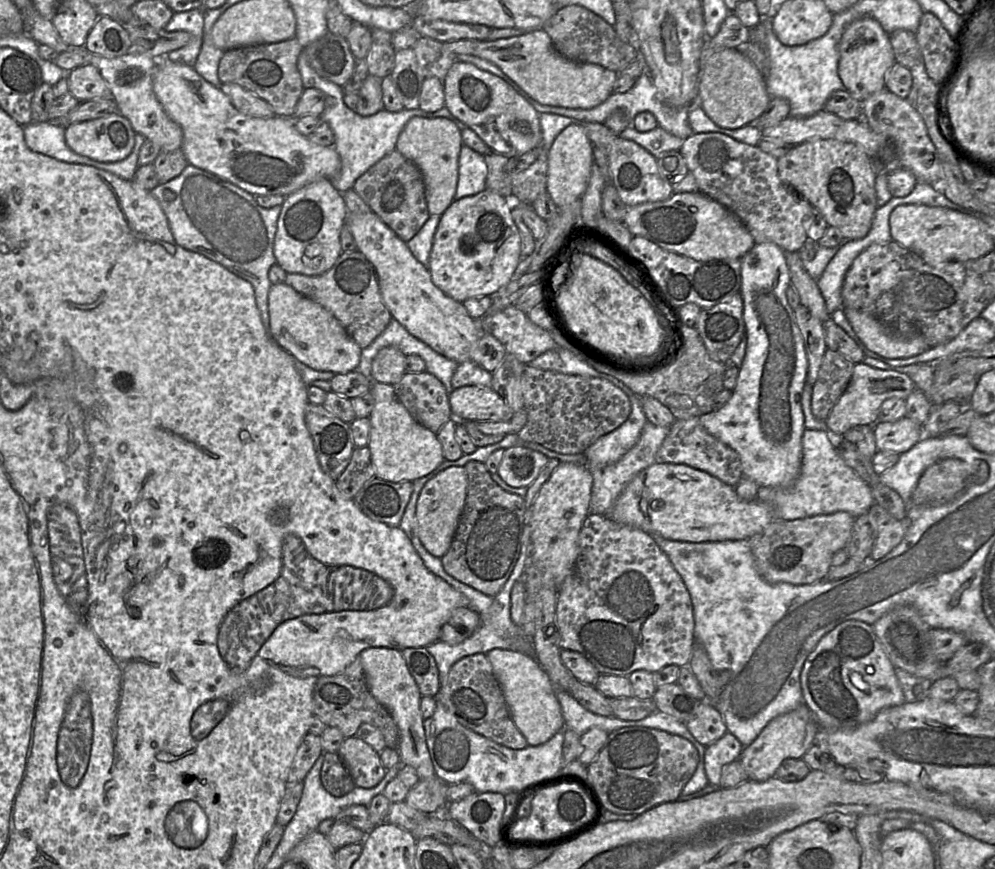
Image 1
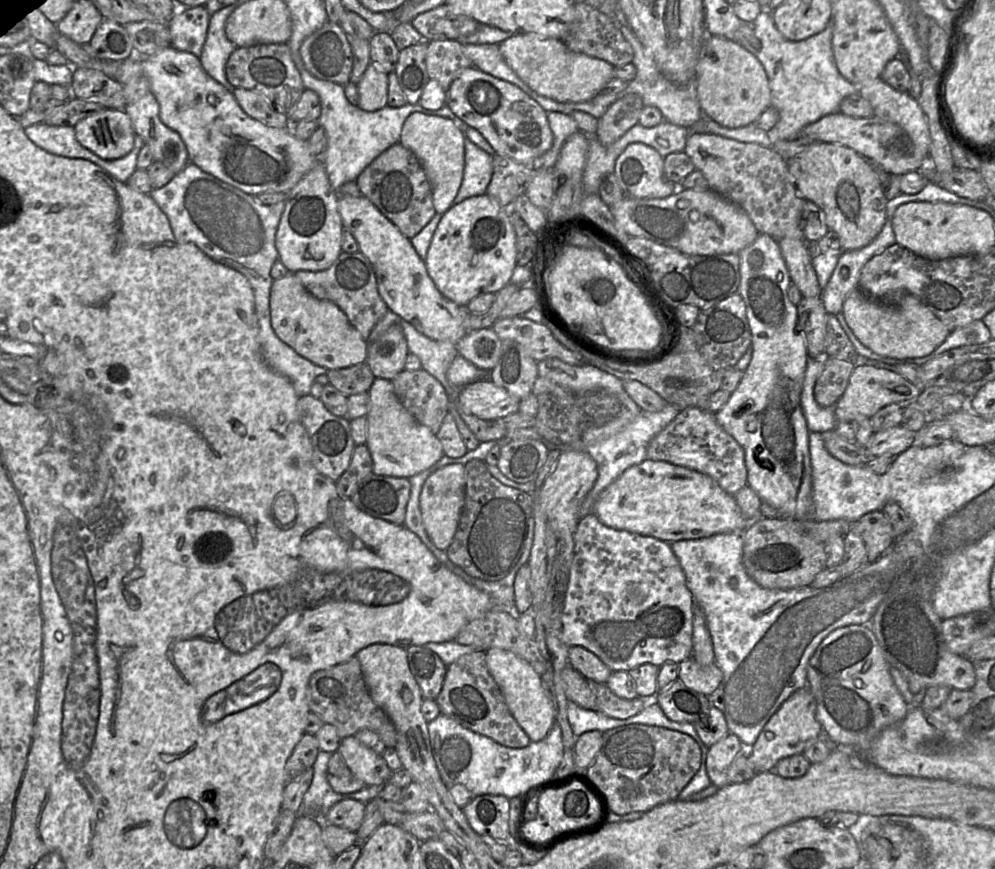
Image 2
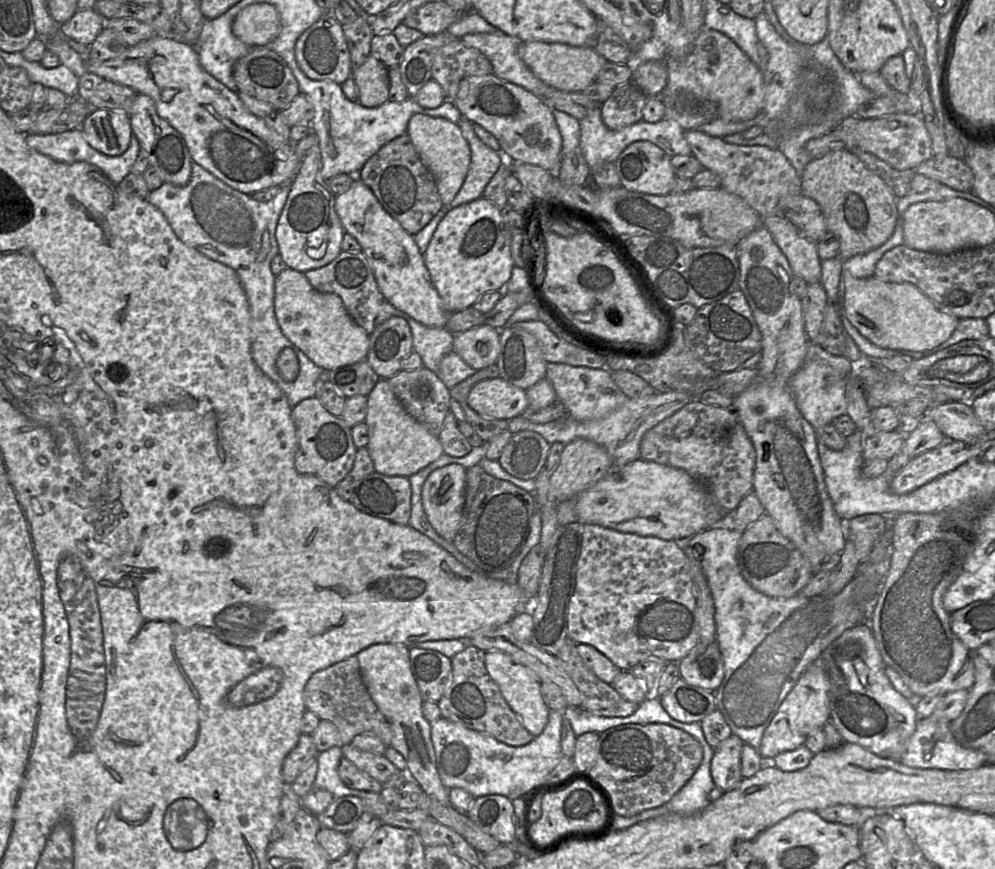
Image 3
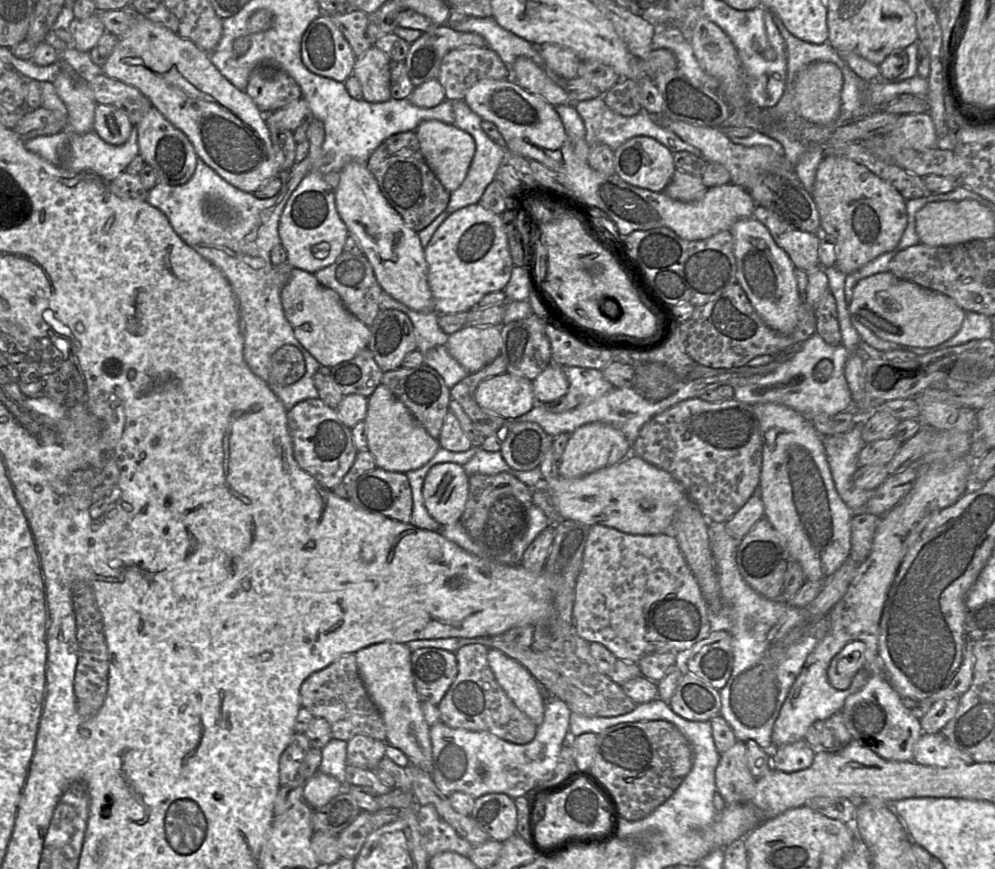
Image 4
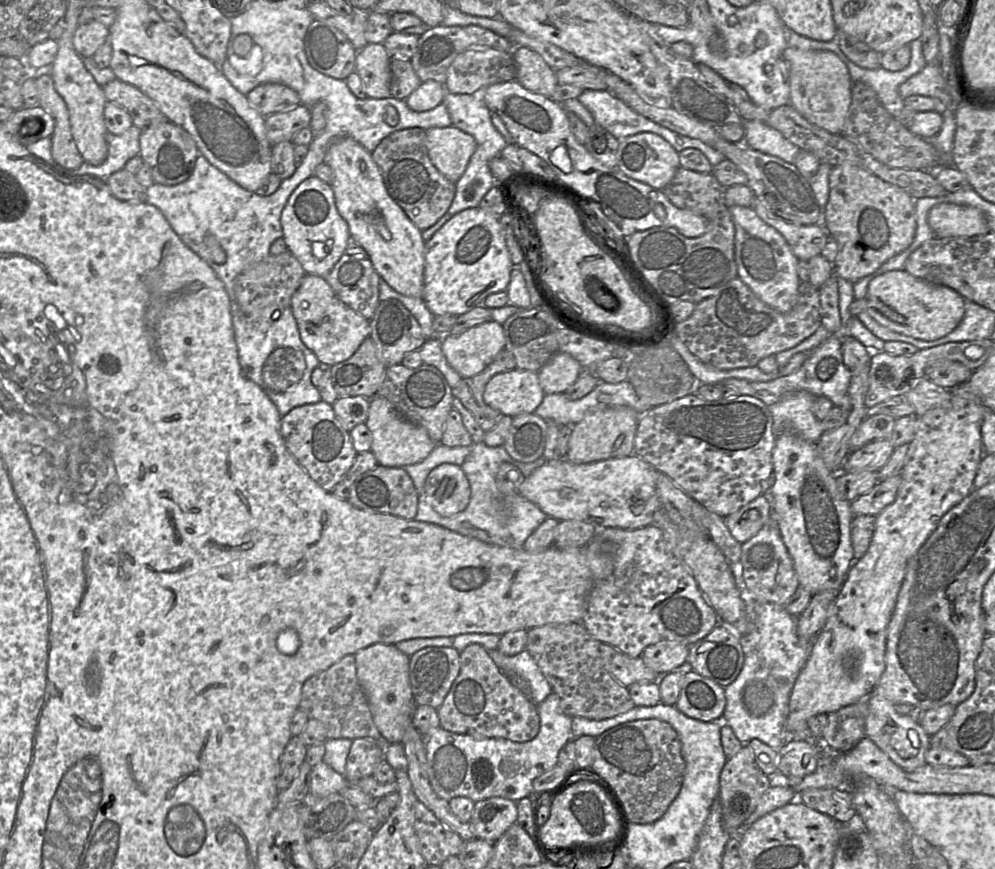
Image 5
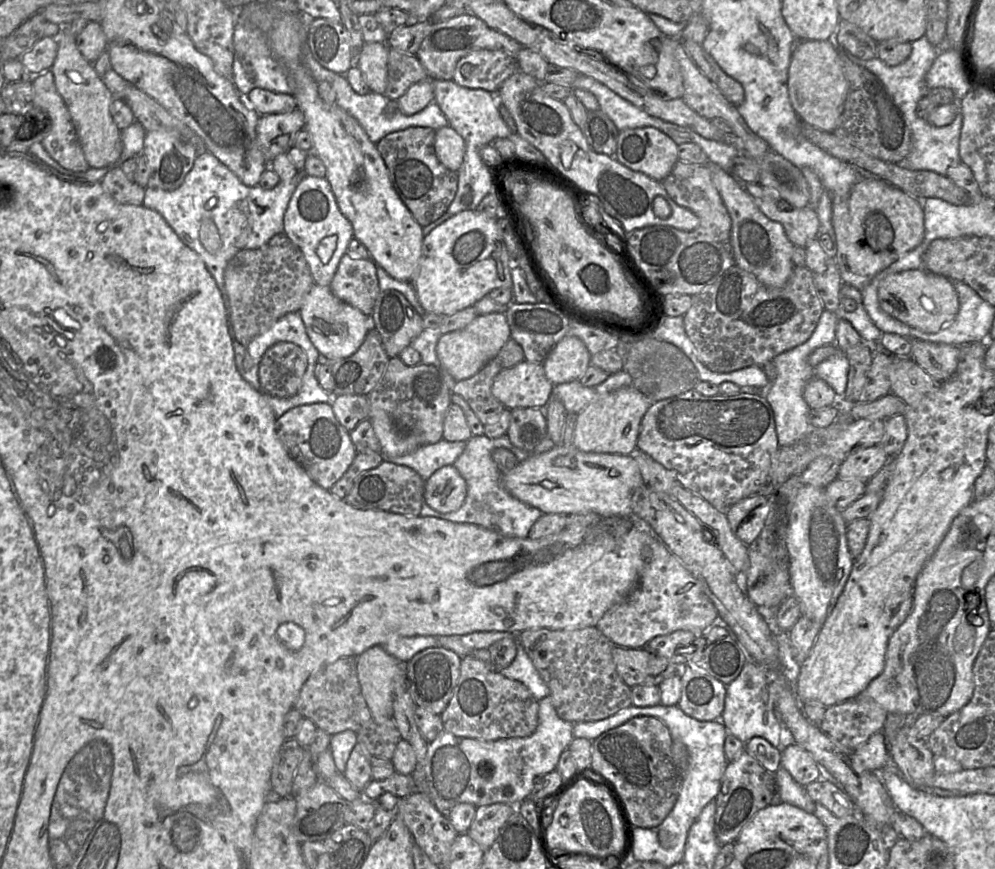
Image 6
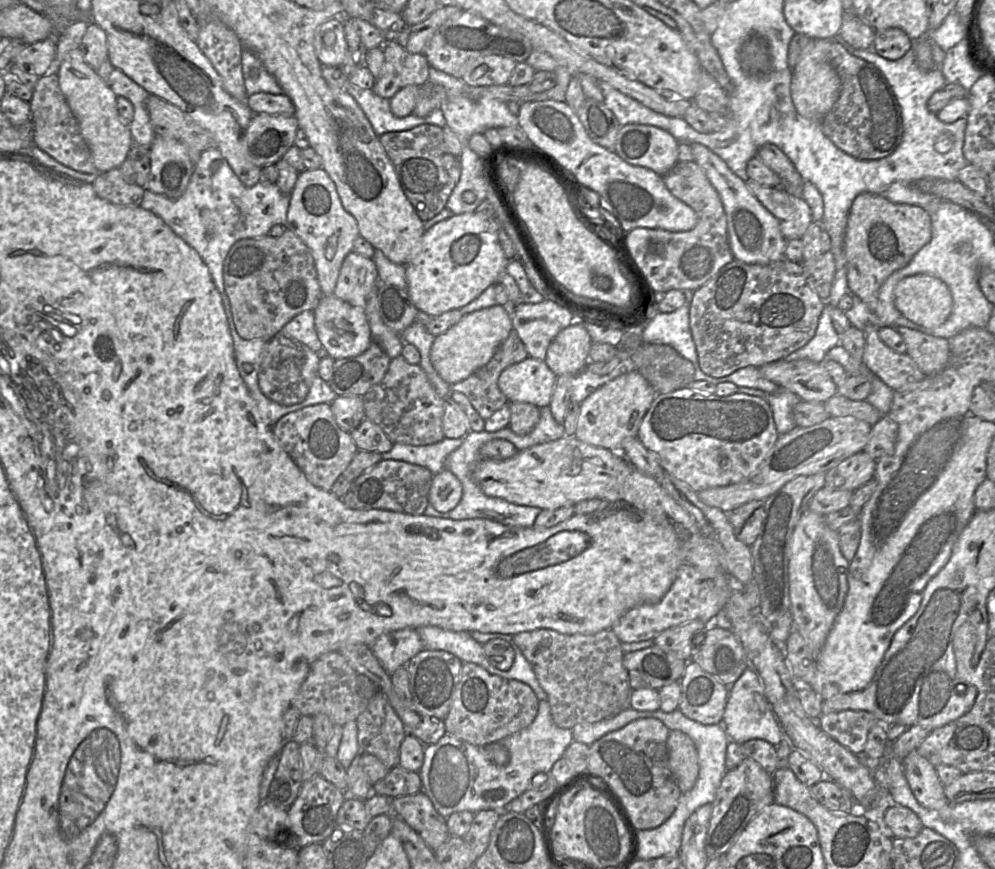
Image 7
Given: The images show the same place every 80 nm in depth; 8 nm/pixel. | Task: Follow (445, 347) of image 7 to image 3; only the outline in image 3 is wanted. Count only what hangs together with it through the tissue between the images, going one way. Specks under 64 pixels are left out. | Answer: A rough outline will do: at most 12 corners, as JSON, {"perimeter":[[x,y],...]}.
{"perimeter":[[500,329],[454,334],[453,351],[476,371],[495,364]]}

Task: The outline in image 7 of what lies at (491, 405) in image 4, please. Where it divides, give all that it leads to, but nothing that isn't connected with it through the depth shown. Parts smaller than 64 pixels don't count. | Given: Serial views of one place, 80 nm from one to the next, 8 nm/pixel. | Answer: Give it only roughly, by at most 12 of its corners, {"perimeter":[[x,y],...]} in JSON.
{"perimeter":[[527,357],[505,368],[498,387],[511,402],[549,406],[557,376]]}

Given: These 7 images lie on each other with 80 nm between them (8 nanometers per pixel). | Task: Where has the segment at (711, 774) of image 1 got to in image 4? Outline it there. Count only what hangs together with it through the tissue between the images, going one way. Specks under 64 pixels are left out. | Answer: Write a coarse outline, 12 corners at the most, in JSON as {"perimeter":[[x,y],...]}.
{"perimeter":[[744,742],[720,755],[717,791],[726,805],[751,803],[757,779]]}

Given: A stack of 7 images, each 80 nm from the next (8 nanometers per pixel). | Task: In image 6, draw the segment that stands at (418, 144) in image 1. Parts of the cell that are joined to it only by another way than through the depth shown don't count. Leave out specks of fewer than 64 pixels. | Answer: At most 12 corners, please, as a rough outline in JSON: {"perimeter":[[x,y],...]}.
{"perimeter":[[450,125],[435,131],[434,148],[447,169],[458,172],[466,145]]}

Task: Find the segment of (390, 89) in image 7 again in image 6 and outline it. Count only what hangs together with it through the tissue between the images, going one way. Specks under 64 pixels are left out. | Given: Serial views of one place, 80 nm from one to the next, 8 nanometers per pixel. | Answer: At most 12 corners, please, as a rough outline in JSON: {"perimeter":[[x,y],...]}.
{"perimeter":[[389,48],[384,95],[398,100],[427,78],[416,55]]}

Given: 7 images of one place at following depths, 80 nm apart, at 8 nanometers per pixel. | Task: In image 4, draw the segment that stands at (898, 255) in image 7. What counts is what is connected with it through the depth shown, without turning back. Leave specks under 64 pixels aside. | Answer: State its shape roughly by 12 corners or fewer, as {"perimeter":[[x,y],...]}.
{"perimeter":[[820,162],[811,192],[848,275],[893,250],[906,199],[866,166]]}

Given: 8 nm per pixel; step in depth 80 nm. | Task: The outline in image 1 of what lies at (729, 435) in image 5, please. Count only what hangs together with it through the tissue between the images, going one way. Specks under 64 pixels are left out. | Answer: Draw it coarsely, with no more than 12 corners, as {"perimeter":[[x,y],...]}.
{"perimeter":[[699,417],[678,419],[656,462],[684,464],[735,487],[738,453]]}

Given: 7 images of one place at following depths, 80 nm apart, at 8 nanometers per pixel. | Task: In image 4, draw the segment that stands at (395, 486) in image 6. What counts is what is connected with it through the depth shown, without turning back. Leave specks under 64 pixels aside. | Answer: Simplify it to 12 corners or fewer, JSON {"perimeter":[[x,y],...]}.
{"perimeter":[[375,467],[349,500],[366,512],[411,521],[405,473]]}

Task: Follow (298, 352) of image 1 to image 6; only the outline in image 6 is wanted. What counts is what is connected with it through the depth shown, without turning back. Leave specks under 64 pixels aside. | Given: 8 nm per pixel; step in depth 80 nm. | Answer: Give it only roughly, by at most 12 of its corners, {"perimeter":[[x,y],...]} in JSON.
{"perimeter":[[314,284],[299,310],[326,358],[351,356],[371,316]]}

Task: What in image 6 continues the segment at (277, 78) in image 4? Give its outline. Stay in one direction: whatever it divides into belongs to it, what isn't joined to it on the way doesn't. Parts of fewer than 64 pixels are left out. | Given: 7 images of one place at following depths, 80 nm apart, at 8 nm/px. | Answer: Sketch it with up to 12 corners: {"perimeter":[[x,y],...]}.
{"perimeter":[[252,89],[245,98],[260,116],[297,108],[294,95]]}

